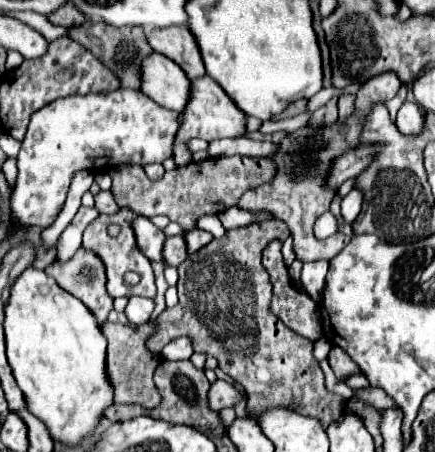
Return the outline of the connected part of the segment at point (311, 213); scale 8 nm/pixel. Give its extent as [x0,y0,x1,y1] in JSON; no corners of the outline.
[237,70,401,262]

